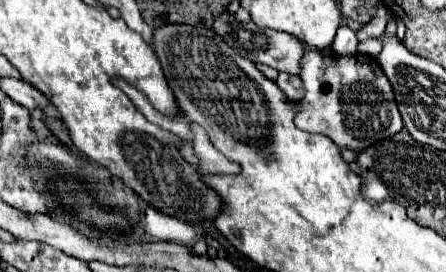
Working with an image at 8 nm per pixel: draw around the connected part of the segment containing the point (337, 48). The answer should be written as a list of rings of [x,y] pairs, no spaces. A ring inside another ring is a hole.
[[[341,26],[337,30],[337,36],[335,36],[331,48],[333,48],[335,54],[341,54],[341,56],[355,54],[357,52],[357,36],[355,36],[355,32],[349,26]]]

